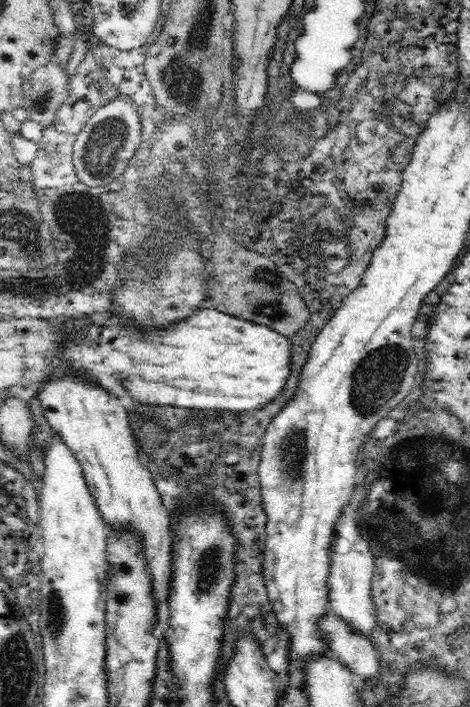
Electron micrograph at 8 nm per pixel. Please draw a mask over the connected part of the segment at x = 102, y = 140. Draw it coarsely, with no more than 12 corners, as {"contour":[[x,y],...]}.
{"contour":[[132,98],[98,108],[76,137],[74,169],[90,188],[124,174],[140,148]]}

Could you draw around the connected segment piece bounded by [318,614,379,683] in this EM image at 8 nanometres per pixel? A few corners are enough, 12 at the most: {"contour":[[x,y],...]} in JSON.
{"contour":[[336,615],[318,629],[352,672],[372,683],[379,654],[371,639],[356,634]]}

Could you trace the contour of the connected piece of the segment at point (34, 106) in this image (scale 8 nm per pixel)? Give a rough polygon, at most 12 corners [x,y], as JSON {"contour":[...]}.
{"contour":[[53,60],[23,84],[27,118],[48,127],[68,98]]}

